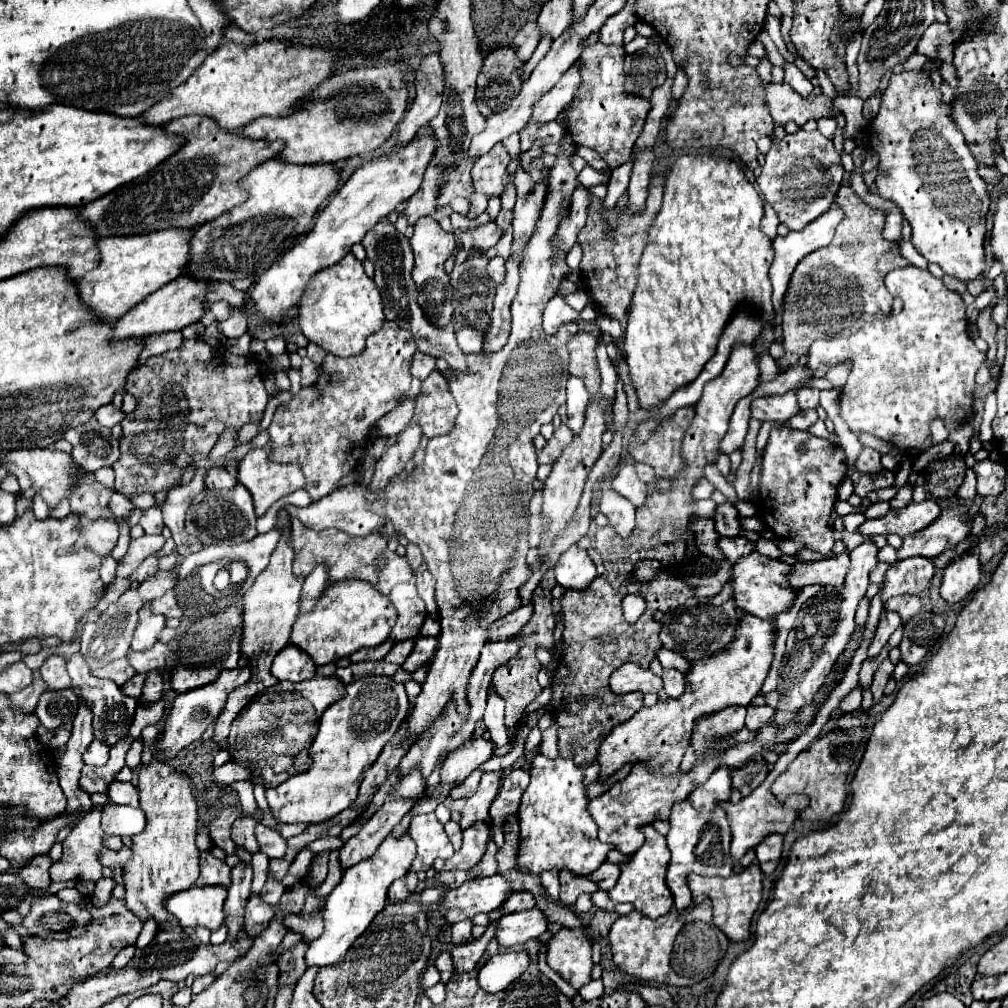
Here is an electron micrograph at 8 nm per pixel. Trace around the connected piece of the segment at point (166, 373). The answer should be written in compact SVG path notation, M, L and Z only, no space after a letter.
M186 339L180 349L146 359L144 365L128 375L126 391L136 397L138 405L134 413L122 421L124 437L120 441L120 459L112 465L116 473L114 491L122 495L158 493L162 489L170 489L180 481L182 469L188 463L208 457L226 427L240 429L244 423L258 423L268 403L268 393L264 389L258 363L252 357L232 355L226 349L216 351L202 339Z

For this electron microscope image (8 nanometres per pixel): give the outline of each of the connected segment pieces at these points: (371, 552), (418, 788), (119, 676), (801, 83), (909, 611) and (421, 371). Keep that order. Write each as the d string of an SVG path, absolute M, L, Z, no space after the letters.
M292 519L292 537L290 543L296 551L294 557L294 571L296 575L306 575L312 571L316 563L328 563L328 575L332 575L332 581L340 579L364 579L372 585L376 585L376 559L386 551L386 537L382 535L380 529L374 529L366 537L352 537L344 531L336 529L324 529L318 535L314 535L314 529L302 525L298 519Z
M412 771L410 775L406 775L406 777L402 779L402 783L400 783L396 795L398 795L398 797L408 797L408 799L418 801L418 799L424 797L424 789L426 789L426 785L422 783L422 777L418 775L418 771Z
M112 661L112 663L108 663L102 669L94 669L92 675L100 677L100 679L112 679L118 685L122 685L126 679L130 679L134 675L134 669L132 671L128 671L128 669L132 669L128 663L124 663L124 661L120 661L120 663L118 661Z
M786 61L784 65L782 65L782 69L784 69L784 81L796 91L796 93L800 93L800 97L802 99L808 99L810 95L812 95L812 83L796 69L796 65L794 63L790 63L790 61Z
M896 595L886 601L886 609L898 613L904 623L908 623L914 615L918 615L924 607L924 601L920 595Z
M416 351L414 361L412 361L412 369L410 369L412 377L418 377L420 381L424 381L434 369L436 369L436 357Z

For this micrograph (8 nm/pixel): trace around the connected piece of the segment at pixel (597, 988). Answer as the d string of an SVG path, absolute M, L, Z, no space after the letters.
M598 979L598 981L590 981L590 983L586 983L578 993L582 995L582 999L584 999L584 1001L596 1001L596 999L600 999L600 997L604 995L602 981Z

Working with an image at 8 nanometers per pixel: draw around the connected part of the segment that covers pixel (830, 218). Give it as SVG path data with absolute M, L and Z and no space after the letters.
M834 203L824 215L820 215L816 221L808 223L808 227L804 227L800 233L790 231L786 237L780 237L780 235L778 235L778 237L774 239L774 243L772 243L772 245L774 245L774 261L772 261L772 265L770 265L770 281L772 281L772 285L774 285L774 293L772 293L774 315L778 315L780 309L782 309L784 293L786 293L786 289L788 289L790 277L792 277L796 265L800 263L800 259L804 259L808 253L812 253L812 251L816 251L816 249L820 249L820 247L826 247L826 245L830 243L830 239L832 239L832 235L834 235L834 229L836 229L836 225L840 223L840 217L842 217L842 211L840 211L840 207L836 207L836 203Z

